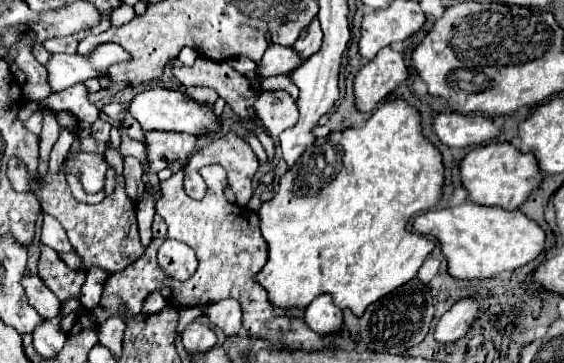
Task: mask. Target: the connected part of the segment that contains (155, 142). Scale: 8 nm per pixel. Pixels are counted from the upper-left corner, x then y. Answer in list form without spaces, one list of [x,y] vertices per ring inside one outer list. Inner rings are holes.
[[[150,130],[150,132],[144,132],[144,144],[148,150],[148,160],[150,160],[150,172],[148,176],[144,176],[144,182],[150,182],[158,192],[156,174],[172,162],[186,164],[186,160],[194,152],[196,138],[192,138],[190,134]]]

